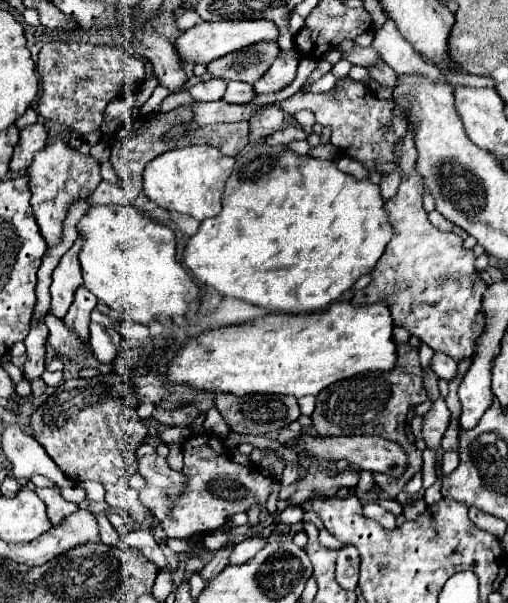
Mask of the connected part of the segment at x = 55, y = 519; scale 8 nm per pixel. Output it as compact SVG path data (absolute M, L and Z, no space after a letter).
M35 487L35 491L37 491L37 495L45 501L45 505L47 505L47 515L49 515L49 519L51 519L53 525L61 523L61 517L63 517L63 515L67 517L69 513L73 513L73 511L77 509L77 503L65 501L65 499L63 499L59 493L55 493L53 489Z

